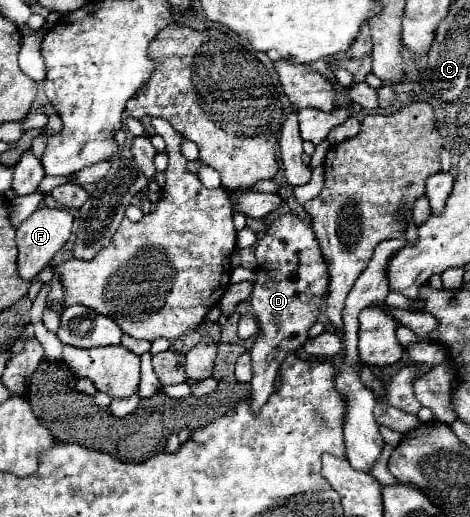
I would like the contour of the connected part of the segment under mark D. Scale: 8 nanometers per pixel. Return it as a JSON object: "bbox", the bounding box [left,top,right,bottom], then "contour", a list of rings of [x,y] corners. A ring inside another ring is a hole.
{"bbox":[251,212,329,412],"contour":[[[291,212],[273,220],[269,230],[257,240],[255,258],[257,282],[251,294],[251,308],[259,322],[259,336],[251,350],[251,398],[253,410],[259,412],[273,392],[275,376],[283,358],[299,350],[309,338],[309,328],[317,322],[323,296],[329,288],[329,272],[311,224]]]}

